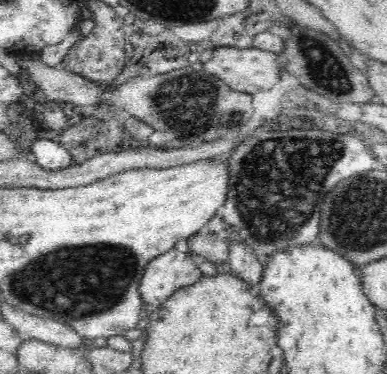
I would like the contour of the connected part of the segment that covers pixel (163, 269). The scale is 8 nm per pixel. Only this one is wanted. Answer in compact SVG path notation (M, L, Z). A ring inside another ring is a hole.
M173 248L149 261L138 289L144 302L156 308L177 289L197 284L202 276L189 254Z

